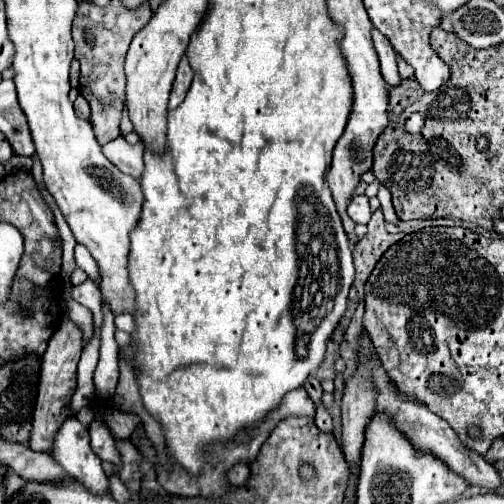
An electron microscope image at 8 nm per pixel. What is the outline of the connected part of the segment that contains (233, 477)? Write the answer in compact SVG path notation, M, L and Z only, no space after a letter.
M236 465L230 473L230 483L232 485L246 485L248 477L250 477L250 467L248 465Z

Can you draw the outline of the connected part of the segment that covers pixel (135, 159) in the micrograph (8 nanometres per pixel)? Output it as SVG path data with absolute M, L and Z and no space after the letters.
M116 137L108 143L104 143L102 153L106 155L106 159L110 163L114 163L122 173L128 173L132 177L140 177L144 171L144 163L142 163L142 151L144 145L142 141L138 141L136 145L130 145L124 137Z

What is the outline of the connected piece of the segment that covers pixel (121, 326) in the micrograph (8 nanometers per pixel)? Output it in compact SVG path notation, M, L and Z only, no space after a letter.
M129 313L117 314L114 317L114 323L117 329L125 331L132 335L136 331L134 318Z

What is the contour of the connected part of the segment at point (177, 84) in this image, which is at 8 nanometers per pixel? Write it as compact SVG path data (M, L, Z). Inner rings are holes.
M184 55L182 61L180 61L180 65L178 65L176 81L174 81L174 87L172 87L172 93L170 93L170 103L168 103L170 109L178 107L178 105L184 101L184 97L186 97L186 93L188 93L188 89L190 89L192 77L194 77L194 71L192 71L186 55Z

